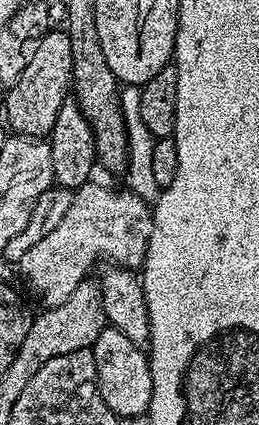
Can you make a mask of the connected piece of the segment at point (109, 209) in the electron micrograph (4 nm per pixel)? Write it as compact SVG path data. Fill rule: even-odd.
M90 181L76 188L66 216L38 244L33 245L17 264L28 289L42 302L44 308L67 301L78 285L88 278L89 269L99 259L109 259L105 261L126 269L137 269L144 264L153 228L153 212L150 204L144 199L140 199L128 189L120 190L109 189L97 184L96 181Z

